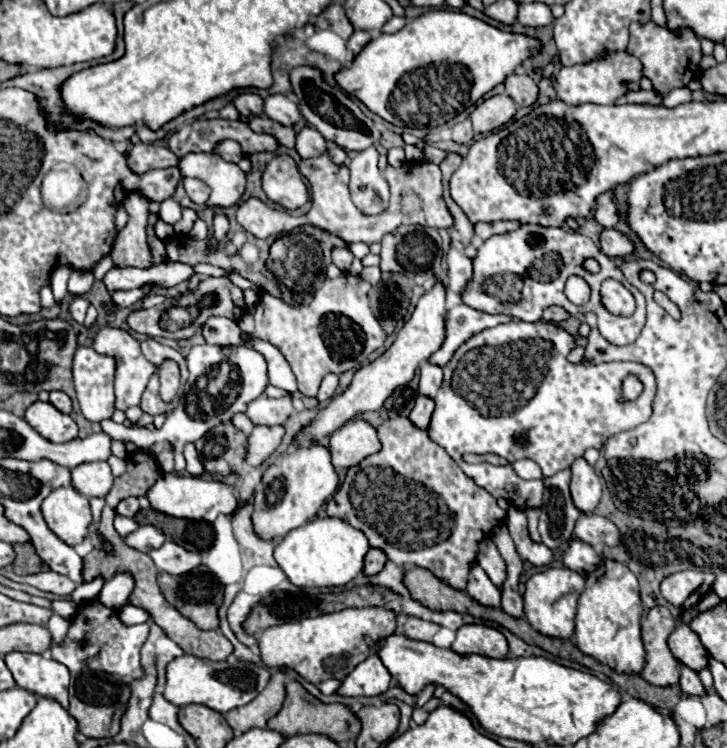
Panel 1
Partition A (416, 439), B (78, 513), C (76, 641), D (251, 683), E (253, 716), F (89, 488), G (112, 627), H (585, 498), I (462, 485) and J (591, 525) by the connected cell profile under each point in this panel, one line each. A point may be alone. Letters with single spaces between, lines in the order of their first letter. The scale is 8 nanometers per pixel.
A I
B
C G
D
E
F
H
J

